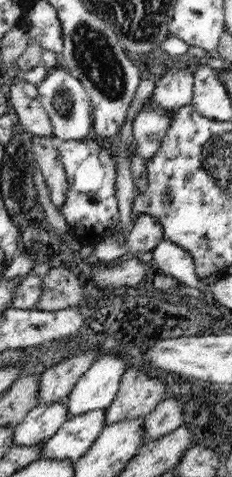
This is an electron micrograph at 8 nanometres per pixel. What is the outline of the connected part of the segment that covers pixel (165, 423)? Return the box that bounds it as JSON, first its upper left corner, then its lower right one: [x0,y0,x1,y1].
[143,392,183,440]

